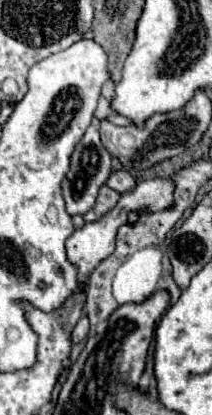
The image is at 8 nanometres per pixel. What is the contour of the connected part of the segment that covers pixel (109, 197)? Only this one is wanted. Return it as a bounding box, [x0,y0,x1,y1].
[83,185,119,221]

